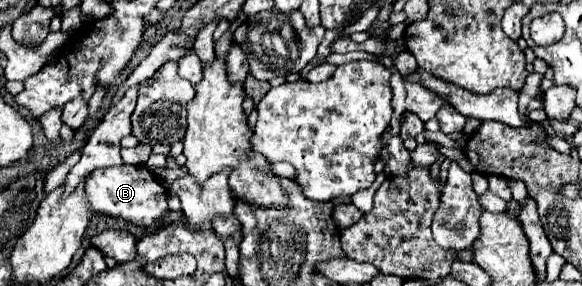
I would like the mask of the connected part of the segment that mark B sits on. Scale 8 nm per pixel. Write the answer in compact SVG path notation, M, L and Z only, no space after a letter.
M120 165L120 167L106 167L96 169L90 173L86 183L86 197L92 205L92 213L104 213L110 217L126 219L140 227L160 227L164 223L164 215L168 215L168 201L166 189L148 169L134 167L134 165Z

